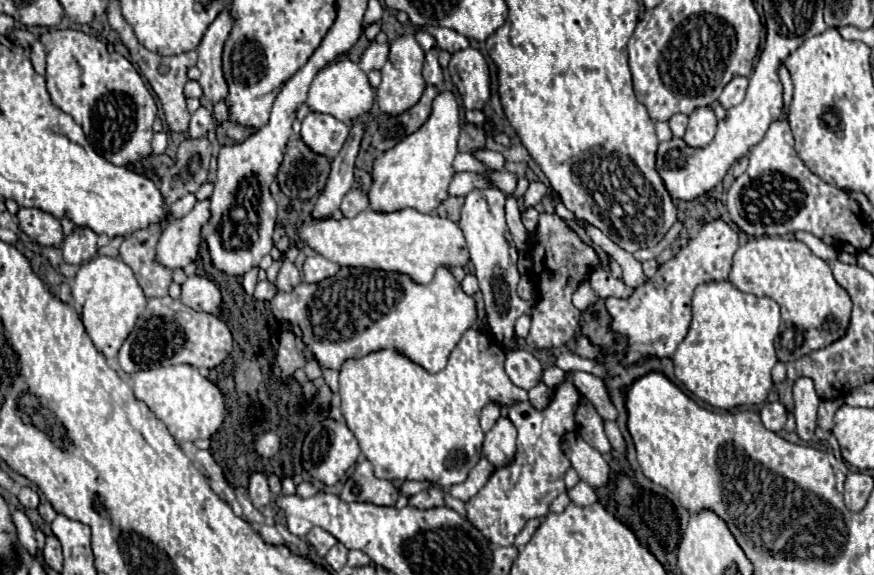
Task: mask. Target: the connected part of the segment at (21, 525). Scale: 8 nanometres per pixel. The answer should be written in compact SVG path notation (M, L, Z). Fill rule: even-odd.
M12 512L12 518L14 518L14 524L18 528L18 540L20 540L20 546L30 554L30 556L36 556L38 554L38 544L36 544L36 538L34 538L34 526L30 524L30 520L26 518L24 512Z

